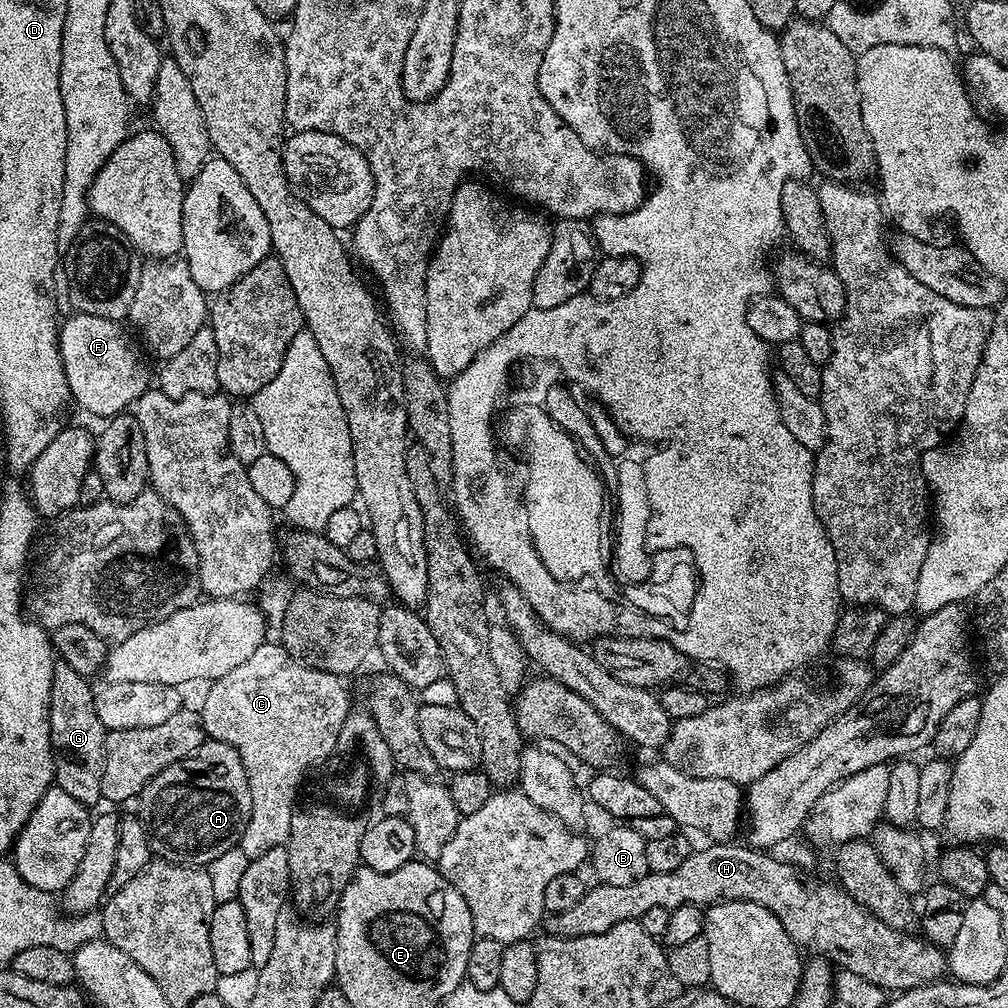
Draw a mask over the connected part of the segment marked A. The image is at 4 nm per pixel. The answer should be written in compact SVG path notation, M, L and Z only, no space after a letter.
M205 739L197 752L166 766L166 770L157 774L140 792L139 804L138 815L152 851L159 859L167 860L169 864L208 866L219 855L239 845L246 822L250 822L250 786L242 758L238 758L238 750L226 746L226 742Z

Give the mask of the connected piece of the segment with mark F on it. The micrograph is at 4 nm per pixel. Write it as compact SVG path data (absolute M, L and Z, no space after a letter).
M77 312L73 313L65 323L63 321L59 327L59 348L62 354L63 370L66 372L73 401L77 406L79 404L86 411L96 416L104 416L103 418L111 418L123 413L127 409L125 407L131 407L149 387L148 372L120 327L117 321Z

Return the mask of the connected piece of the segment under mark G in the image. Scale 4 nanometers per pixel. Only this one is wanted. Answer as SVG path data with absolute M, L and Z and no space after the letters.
M57 659L54 666L54 678L50 690L50 710L48 721L50 722L50 738L52 739L52 754L56 758L55 787L61 788L70 798L78 798L78 802L95 806L101 803L102 797L102 770L104 769L104 742L106 730L102 722L98 722L94 688L91 688L89 677L78 674L62 659Z

